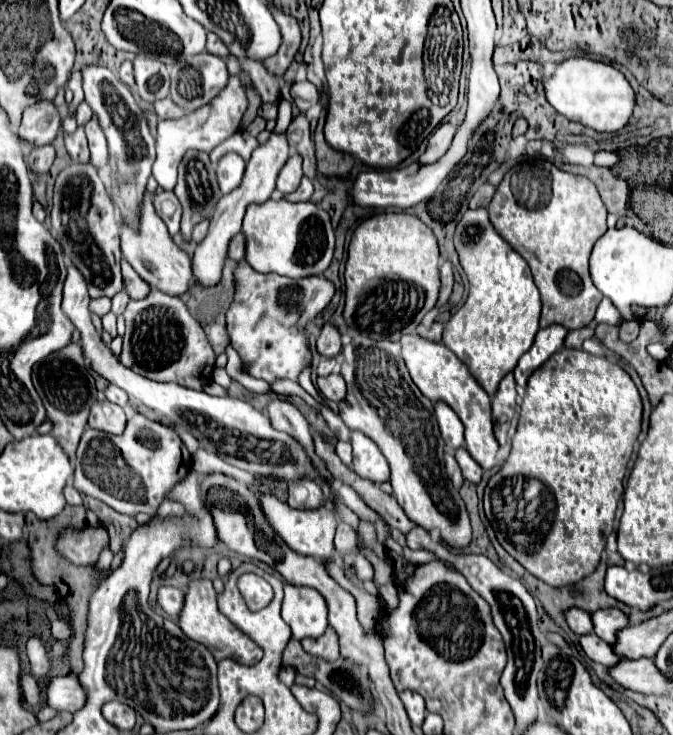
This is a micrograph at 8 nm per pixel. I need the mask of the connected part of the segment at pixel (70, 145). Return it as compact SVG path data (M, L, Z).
M77 128L73 134L65 134L65 146L73 162L87 164L89 162L89 150L87 150L87 138L85 130Z

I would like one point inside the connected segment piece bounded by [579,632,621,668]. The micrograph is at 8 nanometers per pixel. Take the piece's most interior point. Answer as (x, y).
(597, 650)

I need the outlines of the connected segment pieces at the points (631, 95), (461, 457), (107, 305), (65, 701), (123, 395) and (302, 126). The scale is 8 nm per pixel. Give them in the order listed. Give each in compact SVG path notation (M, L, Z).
M567 58L551 78L545 78L549 104L573 122L581 122L597 132L617 132L629 124L635 108L635 90L627 78L611 64L591 58Z
M459 448L455 452L455 458L457 458L457 462L459 462L461 470L463 470L463 478L473 482L473 484L479 484L479 480L483 476L483 468L469 456L469 452L465 452L465 448Z
M95 298L95 300L91 300L89 310L93 314L97 314L97 316L103 316L103 314L107 314L111 310L111 300L109 298Z
M51 676L45 688L45 706L55 710L67 710L77 712L77 708L83 708L85 702L85 690L81 684L77 684L77 676Z
M109 384L109 386L105 388L105 396L107 396L107 400L109 400L109 402L119 404L119 406L123 406L123 408L129 404L129 394L127 394L125 390L121 390L121 388L117 388L117 386L113 386L113 384Z
M297 114L289 128L287 128L287 140L291 144L291 148L295 148L295 152L299 152L299 156L303 158L303 172L305 176L313 176L317 174L315 170L315 146L311 142L311 130L309 130L309 120L303 114Z

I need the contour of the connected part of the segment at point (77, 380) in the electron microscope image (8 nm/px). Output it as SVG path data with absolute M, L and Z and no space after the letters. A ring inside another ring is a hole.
M67 344L65 348L49 354L45 360L37 362L33 366L33 386L43 400L43 406L47 410L47 420L51 420L51 424L53 424L51 436L57 440L57 444L61 444L63 452L73 462L79 438L81 438L83 430L87 428L89 408L97 400L95 378L89 374L89 370L85 366L81 346Z

